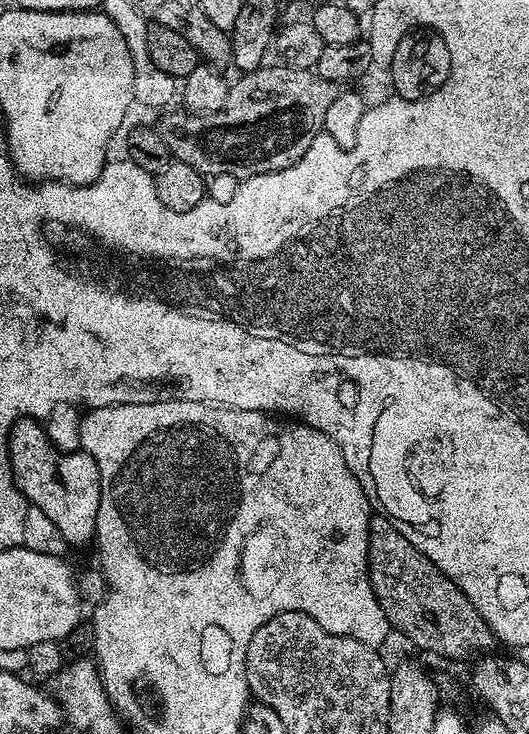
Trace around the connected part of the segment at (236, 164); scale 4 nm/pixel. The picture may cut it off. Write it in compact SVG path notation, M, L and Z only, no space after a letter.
M261 66L252 72L245 72L228 90L226 102L213 112L194 113L187 110L168 112L161 118L158 131L171 152L172 160L186 162L194 166L205 178L222 174L234 174L236 180L245 180L258 174L286 170L300 160L301 154L314 142L318 133L324 130L324 119L330 102L338 98L341 85L322 78L314 70Z

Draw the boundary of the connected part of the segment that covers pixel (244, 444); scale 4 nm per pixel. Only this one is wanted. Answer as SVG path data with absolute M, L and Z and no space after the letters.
M167 400L149 404L107 404L101 408L85 411L80 417L80 446L90 458L94 458L100 475L100 501L98 502L94 545L96 544L97 550L100 551L100 568L104 571L105 582L108 583L108 592L104 592L102 596L102 599L108 603L108 612L100 612L100 641L97 644L114 644L108 648L112 648L114 652L124 652L123 662L130 663L136 668L154 668L162 660L208 660L210 668L220 668L220 674L236 674L236 660L241 660L243 664L246 662L246 650L250 646L250 638L254 638L256 631L266 622L270 622L270 618L283 612L301 612L314 618L314 622L318 622L318 626L322 626L322 630L346 638L354 638L363 644L380 646L380 643L387 638L388 632L390 633L390 625L382 606L376 601L376 595L368 577L368 527L374 515L374 508L368 495L362 490L358 478L354 478L350 466L346 466L346 458L342 458L342 450L332 441L332 437L328 433L319 432L317 428L311 428L309 424L289 422L287 419L277 418L266 412L221 408L215 404L203 404L202 402Z

